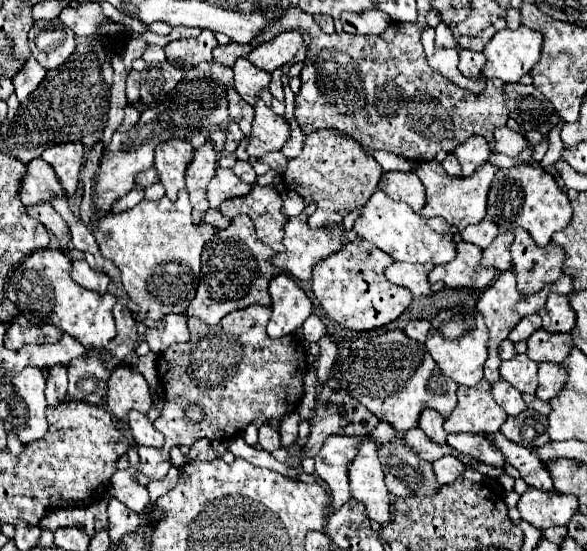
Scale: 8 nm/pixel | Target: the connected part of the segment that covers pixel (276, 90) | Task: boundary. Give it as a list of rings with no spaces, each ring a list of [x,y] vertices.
[[[275,69],[273,73],[271,73],[271,85],[269,85],[269,91],[271,91],[271,95],[275,97],[275,99],[279,99],[279,101],[283,101],[283,83],[281,83],[281,69]]]

